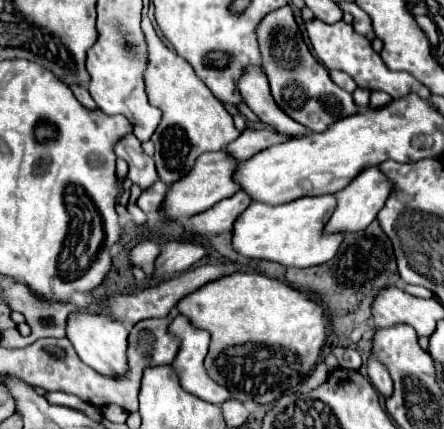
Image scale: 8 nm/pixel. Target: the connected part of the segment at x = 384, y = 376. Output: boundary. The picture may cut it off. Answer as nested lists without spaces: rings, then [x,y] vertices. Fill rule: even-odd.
[[[368,357],[368,379],[372,381],[372,385],[378,389],[378,393],[382,393],[384,397],[392,393],[392,379],[388,369],[374,357]]]

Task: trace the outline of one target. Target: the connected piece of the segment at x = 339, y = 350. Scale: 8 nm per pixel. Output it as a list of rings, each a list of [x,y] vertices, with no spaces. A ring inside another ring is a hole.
[[[336,347],[334,355],[338,357],[338,363],[342,369],[354,369],[358,371],[362,365],[362,359],[358,355],[358,351],[354,351],[352,347]]]

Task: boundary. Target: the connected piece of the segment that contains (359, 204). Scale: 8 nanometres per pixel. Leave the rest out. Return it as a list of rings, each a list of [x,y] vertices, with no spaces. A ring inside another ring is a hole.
[[[370,167],[370,169],[362,171],[362,175],[358,175],[354,179],[354,183],[350,183],[346,189],[336,193],[338,205],[336,205],[336,211],[334,211],[334,215],[330,217],[330,221],[326,225],[326,231],[330,231],[330,233],[334,233],[334,231],[350,233],[350,231],[366,229],[376,219],[378,211],[384,207],[384,203],[390,197],[392,189],[394,189],[394,183],[378,167]]]

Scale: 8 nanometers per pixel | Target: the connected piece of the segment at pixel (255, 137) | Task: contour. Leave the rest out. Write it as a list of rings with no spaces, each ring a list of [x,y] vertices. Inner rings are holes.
[[[244,129],[242,135],[236,141],[232,141],[226,149],[234,159],[246,161],[252,155],[268,149],[270,145],[278,145],[286,139],[290,139],[290,137],[282,135],[282,133],[276,133],[272,129]]]

